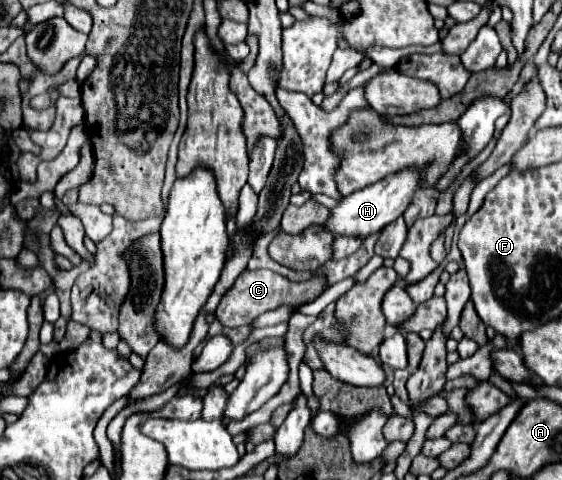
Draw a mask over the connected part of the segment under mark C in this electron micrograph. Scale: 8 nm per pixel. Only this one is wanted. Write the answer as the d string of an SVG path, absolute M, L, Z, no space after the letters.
M243 270L239 278L235 280L235 286L231 286L225 296L221 298L215 316L217 320L227 326L227 328L239 328L251 324L259 314L275 310L279 306L297 306L297 304L307 304L319 298L325 292L327 284L325 278L311 278L305 282L291 282L283 278L281 274L275 274L271 270Z

